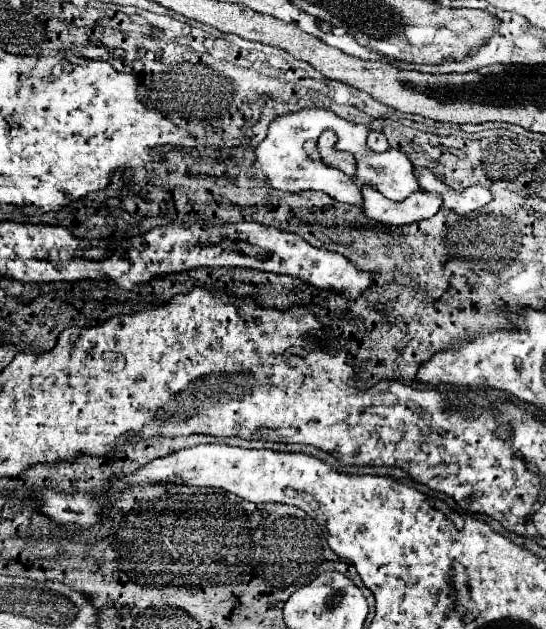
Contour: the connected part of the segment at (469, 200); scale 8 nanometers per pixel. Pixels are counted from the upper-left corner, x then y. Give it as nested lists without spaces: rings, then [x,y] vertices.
[[[443,182],[437,186],[437,194],[443,200],[443,208],[453,210],[455,214],[469,214],[473,210],[479,210],[491,200],[491,192],[483,186],[471,186],[465,190],[453,190],[445,186]]]

